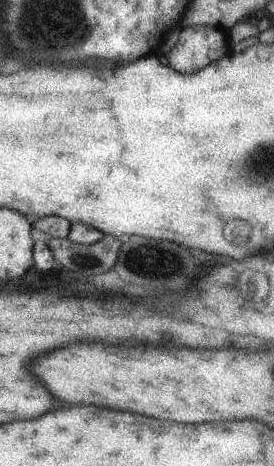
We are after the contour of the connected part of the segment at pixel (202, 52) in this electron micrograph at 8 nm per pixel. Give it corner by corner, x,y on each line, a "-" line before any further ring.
196,24
180,28
178,43
167,57
176,71
193,74
228,53
231,49
227,31

